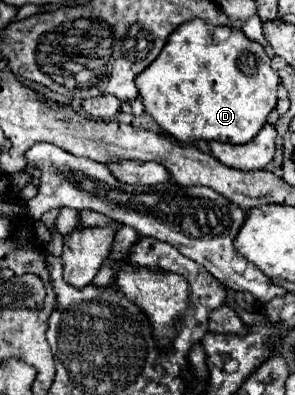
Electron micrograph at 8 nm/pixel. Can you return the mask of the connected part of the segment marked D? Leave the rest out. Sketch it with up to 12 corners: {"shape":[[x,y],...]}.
{"shape":[[188,20],[136,76],[180,142],[246,144],[276,108],[266,48]]}

